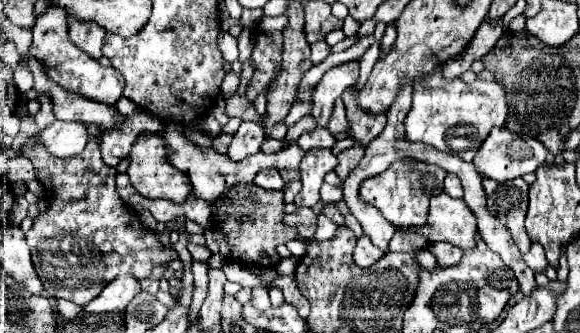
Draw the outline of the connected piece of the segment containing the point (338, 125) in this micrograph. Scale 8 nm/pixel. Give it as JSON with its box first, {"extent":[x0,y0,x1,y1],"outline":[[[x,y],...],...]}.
{"extent":[329,100,347,136],"outline":[[[337,100],[337,108],[335,108],[333,116],[331,116],[331,126],[329,126],[329,130],[331,130],[333,136],[337,136],[337,134],[341,134],[341,132],[347,130],[347,128],[345,128],[345,106],[343,106],[341,100]]]}

